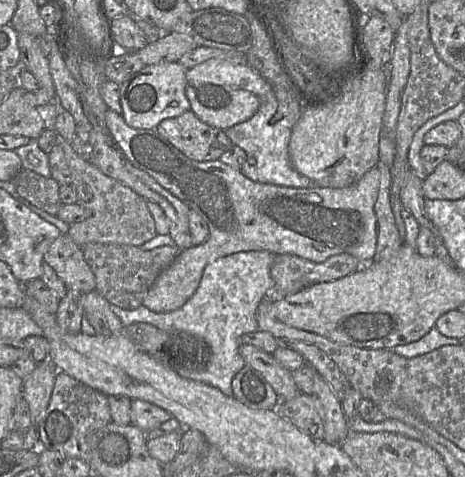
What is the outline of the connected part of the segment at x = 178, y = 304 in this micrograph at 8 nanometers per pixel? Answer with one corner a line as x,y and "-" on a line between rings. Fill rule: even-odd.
110,109
105,125
116,146
126,159
153,177
161,186
196,211
209,228
207,240
180,250
175,260
165,268
147,291
143,305
157,313
181,308
195,293
207,265
217,259
243,251
268,251
274,255
291,254
312,262
323,262
331,256
350,254
362,264
369,264
376,252
377,218
374,210
379,192
380,172
372,168
354,185
344,188
295,188
254,182
240,170
220,160
199,162
190,159
162,137
156,129
129,127
121,114

